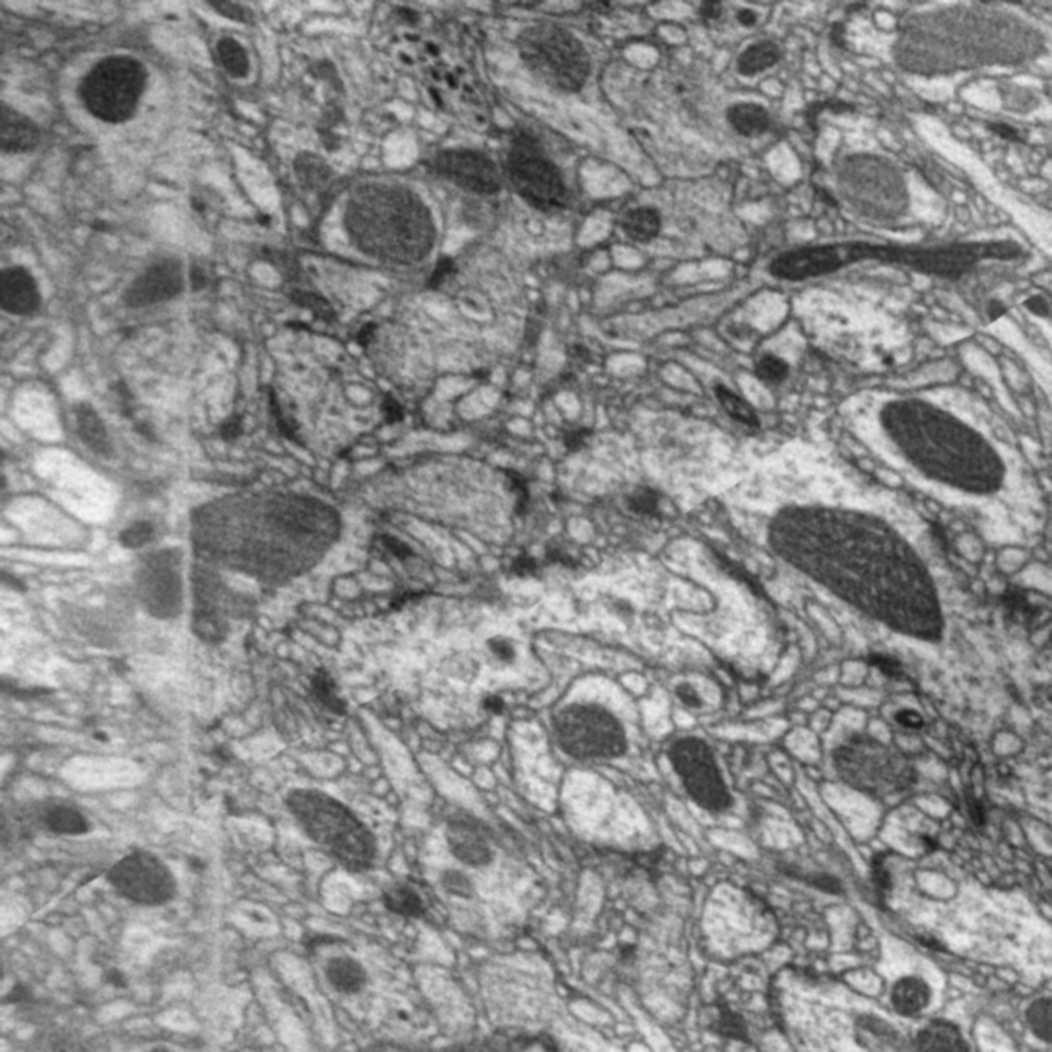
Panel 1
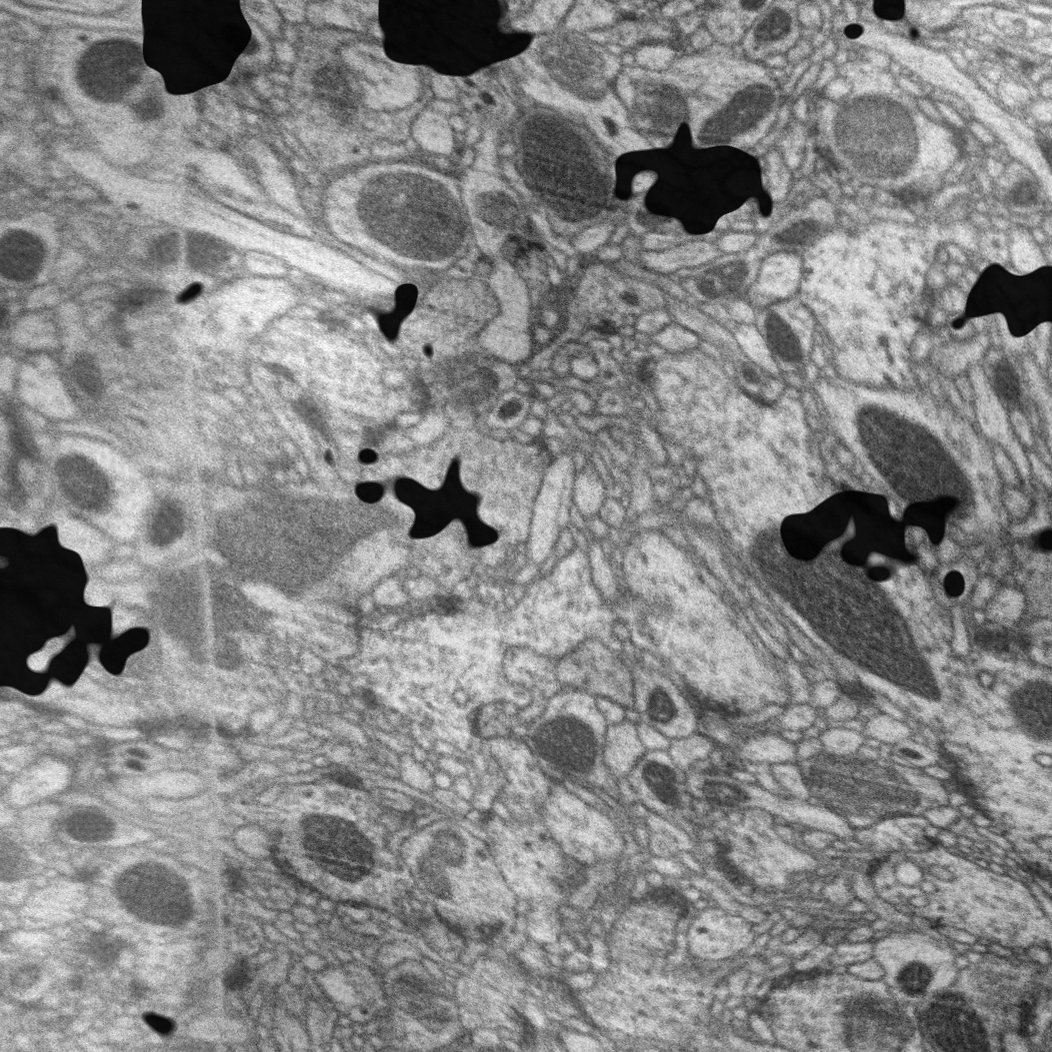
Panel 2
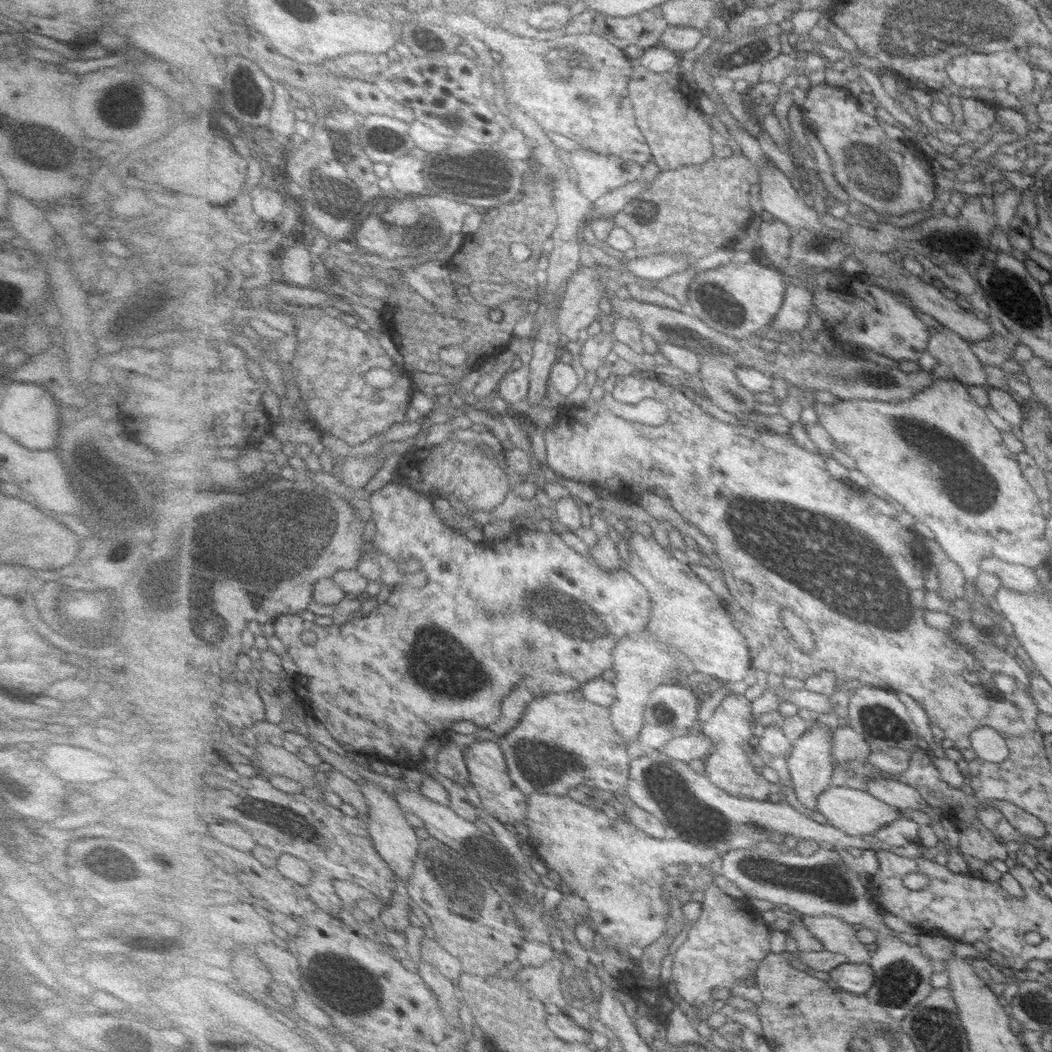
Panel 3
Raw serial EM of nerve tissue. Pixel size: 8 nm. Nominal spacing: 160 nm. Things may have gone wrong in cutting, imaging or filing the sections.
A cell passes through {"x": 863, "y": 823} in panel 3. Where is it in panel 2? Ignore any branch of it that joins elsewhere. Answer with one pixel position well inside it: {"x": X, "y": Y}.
{"x": 725, "y": 793}

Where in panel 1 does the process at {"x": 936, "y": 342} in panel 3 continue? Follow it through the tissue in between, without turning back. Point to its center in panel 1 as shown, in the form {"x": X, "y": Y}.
{"x": 978, "y": 363}

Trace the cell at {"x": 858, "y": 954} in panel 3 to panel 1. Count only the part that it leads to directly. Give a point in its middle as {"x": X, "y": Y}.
{"x": 842, "y": 921}

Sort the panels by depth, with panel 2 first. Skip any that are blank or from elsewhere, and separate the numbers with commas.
2, 1, 3

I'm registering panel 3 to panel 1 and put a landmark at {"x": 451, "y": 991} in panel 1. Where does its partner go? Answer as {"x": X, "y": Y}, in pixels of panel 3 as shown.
{"x": 451, "y": 1011}

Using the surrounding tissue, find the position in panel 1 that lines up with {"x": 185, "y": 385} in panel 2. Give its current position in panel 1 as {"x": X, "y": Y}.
{"x": 183, "y": 411}

